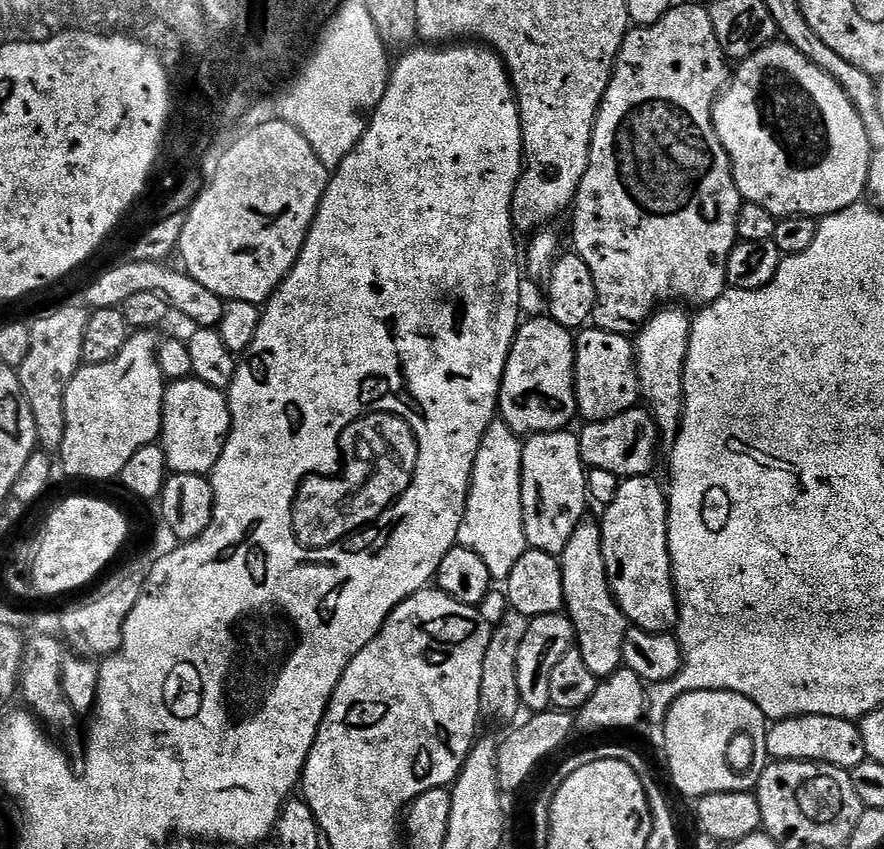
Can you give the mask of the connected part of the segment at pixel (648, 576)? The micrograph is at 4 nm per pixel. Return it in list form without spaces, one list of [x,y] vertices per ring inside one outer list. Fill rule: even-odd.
[[[651,475],[630,476],[621,479],[618,495],[603,509],[600,537],[608,581],[616,604],[624,612],[624,619],[631,627],[647,632],[668,632],[675,629],[680,607],[676,605],[676,586],[672,583],[672,555],[668,549],[668,497]]]

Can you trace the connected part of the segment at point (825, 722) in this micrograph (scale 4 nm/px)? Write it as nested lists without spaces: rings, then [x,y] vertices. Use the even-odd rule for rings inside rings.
[[[791,716],[769,727],[766,738],[769,757],[777,760],[818,760],[851,770],[866,759],[868,751],[859,727],[853,721],[829,716]]]

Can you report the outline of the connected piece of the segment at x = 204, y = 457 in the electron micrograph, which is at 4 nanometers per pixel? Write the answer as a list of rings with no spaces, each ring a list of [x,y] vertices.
[[[195,378],[173,380],[165,387],[162,447],[169,473],[208,476],[226,446],[231,430],[232,411],[228,397],[221,389],[206,386],[206,382]]]

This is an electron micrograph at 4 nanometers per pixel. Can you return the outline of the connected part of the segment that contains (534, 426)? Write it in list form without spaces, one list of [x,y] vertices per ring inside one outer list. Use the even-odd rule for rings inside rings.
[[[541,314],[537,320],[525,319],[516,330],[516,337],[506,362],[504,377],[500,383],[499,419],[510,426],[521,438],[536,436],[540,432],[563,432],[572,419],[577,419],[576,410],[576,342],[573,333],[557,320]]]

